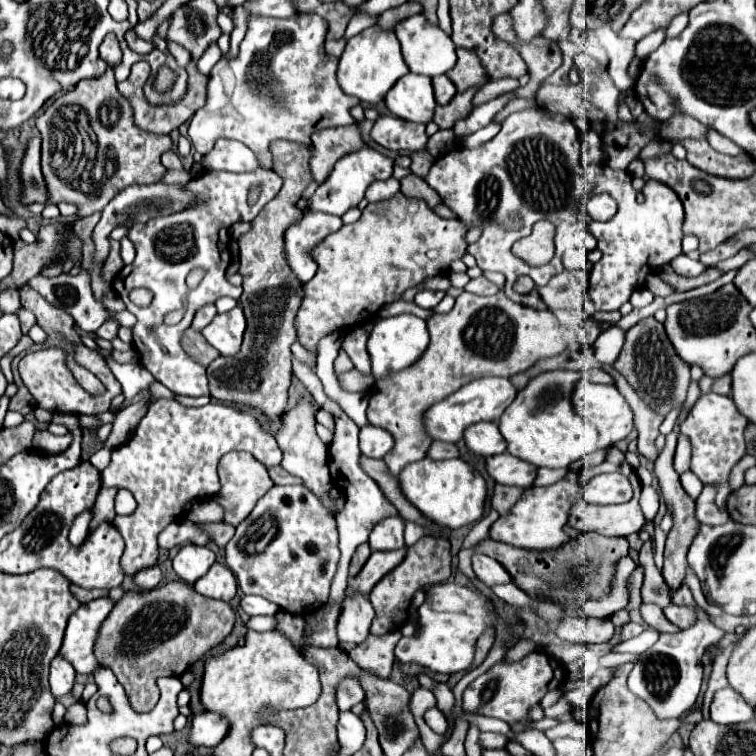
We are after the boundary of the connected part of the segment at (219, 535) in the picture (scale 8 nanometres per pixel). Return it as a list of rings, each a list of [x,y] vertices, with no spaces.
[[[220,522],[218,528],[206,528],[210,534],[212,534],[212,540],[224,548],[228,544],[228,540],[234,536],[234,526],[232,524],[226,524],[226,522]]]

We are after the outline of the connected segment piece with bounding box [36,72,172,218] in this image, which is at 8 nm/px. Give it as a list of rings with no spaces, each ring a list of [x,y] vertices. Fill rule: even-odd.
[[[106,72],[100,78],[80,80],[72,92],[66,92],[52,100],[44,114],[36,120],[36,126],[42,134],[42,172],[48,182],[48,192],[52,202],[72,202],[78,206],[78,218],[100,212],[110,198],[120,190],[132,184],[154,184],[164,174],[160,164],[162,152],[172,148],[172,140],[166,134],[152,134],[136,128],[132,118],[130,102],[118,92],[114,72]],[[112,164],[110,176],[106,176],[104,166]]]

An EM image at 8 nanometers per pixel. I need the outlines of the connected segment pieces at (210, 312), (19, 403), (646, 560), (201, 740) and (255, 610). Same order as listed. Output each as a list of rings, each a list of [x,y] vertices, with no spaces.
[[[212,304],[212,306],[204,306],[204,308],[200,308],[200,310],[196,312],[190,328],[196,330],[196,332],[202,332],[204,326],[208,326],[214,316],[216,316],[216,306],[214,306],[214,304]]]
[[[14,358],[14,362],[12,362],[14,384],[18,386],[18,392],[16,392],[16,396],[10,398],[10,410],[16,410],[16,412],[20,412],[20,414],[26,416],[28,412],[32,412],[32,410],[36,408],[36,402],[34,402],[34,398],[28,394],[26,386],[24,386],[22,380],[20,380],[20,374],[18,374],[18,360],[20,360],[20,358]]]
[[[644,542],[640,550],[640,566],[644,568],[644,584],[641,587],[641,597],[644,602],[654,602],[661,608],[671,603],[670,589],[662,578],[662,572],[656,568],[652,560],[652,542]]]
[[[202,712],[202,714],[194,716],[186,742],[196,748],[198,746],[212,748],[224,738],[226,728],[228,728],[228,724],[224,722],[224,718],[218,718],[218,714],[212,714],[212,712]]]
[[[244,596],[240,600],[240,606],[250,616],[256,616],[256,614],[266,614],[268,616],[268,614],[276,614],[278,612],[276,604],[268,602],[266,598],[260,598],[260,596]]]

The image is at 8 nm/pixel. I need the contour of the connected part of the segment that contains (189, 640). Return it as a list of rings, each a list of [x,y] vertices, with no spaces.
[[[182,580],[166,582],[154,590],[130,590],[104,620],[96,642],[96,658],[100,666],[114,670],[130,698],[130,706],[142,714],[158,702],[156,678],[182,676],[208,648],[220,644],[232,632],[232,626],[234,610],[228,602],[206,598]]]

